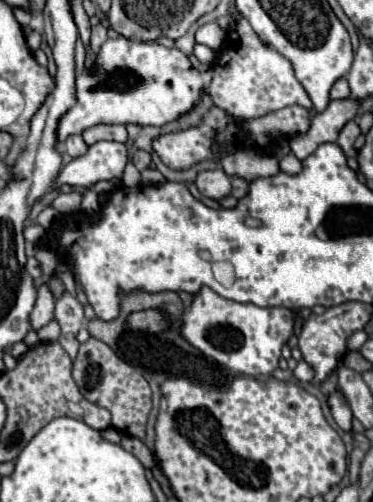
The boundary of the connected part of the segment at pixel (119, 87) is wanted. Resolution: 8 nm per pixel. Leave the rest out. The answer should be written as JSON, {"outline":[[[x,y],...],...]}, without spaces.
{"outline":[[[125,37],[107,39],[95,53],[95,61],[77,77],[75,99],[77,103],[59,119],[57,125],[57,145],[65,143],[69,135],[81,135],[85,129],[95,125],[141,125],[141,127],[163,127],[165,123],[177,121],[181,115],[191,111],[201,103],[205,87],[211,83],[211,69],[201,71],[191,65],[191,61],[179,49],[169,49],[159,43],[139,43]]]}

